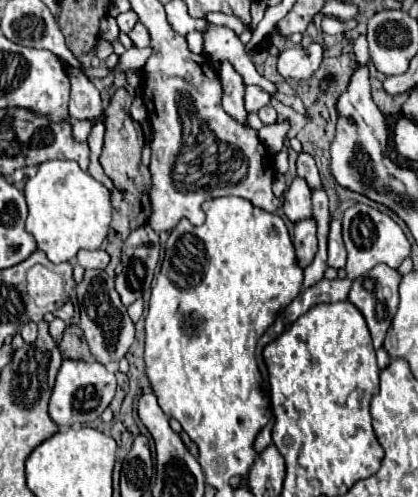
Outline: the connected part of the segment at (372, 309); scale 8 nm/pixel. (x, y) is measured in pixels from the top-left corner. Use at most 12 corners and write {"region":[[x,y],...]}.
{"region":[[378,264],[348,300],[364,314],[374,350],[398,310],[398,270]]}

